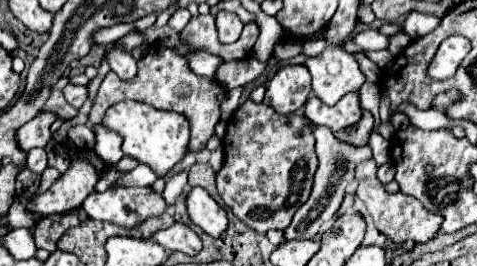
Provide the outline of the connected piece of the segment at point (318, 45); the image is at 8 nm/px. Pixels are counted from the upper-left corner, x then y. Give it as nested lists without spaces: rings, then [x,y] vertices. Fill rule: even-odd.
[[[323,38],[308,39],[303,44],[302,53],[308,57],[318,56],[326,47],[326,41]]]

